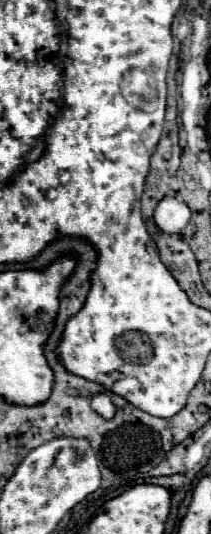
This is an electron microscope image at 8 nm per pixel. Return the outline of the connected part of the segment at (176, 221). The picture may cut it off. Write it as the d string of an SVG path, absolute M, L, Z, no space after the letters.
M164 197L154 211L154 221L160 231L168 235L174 235L174 233L182 235L184 227L190 221L190 209L184 201L176 197Z

